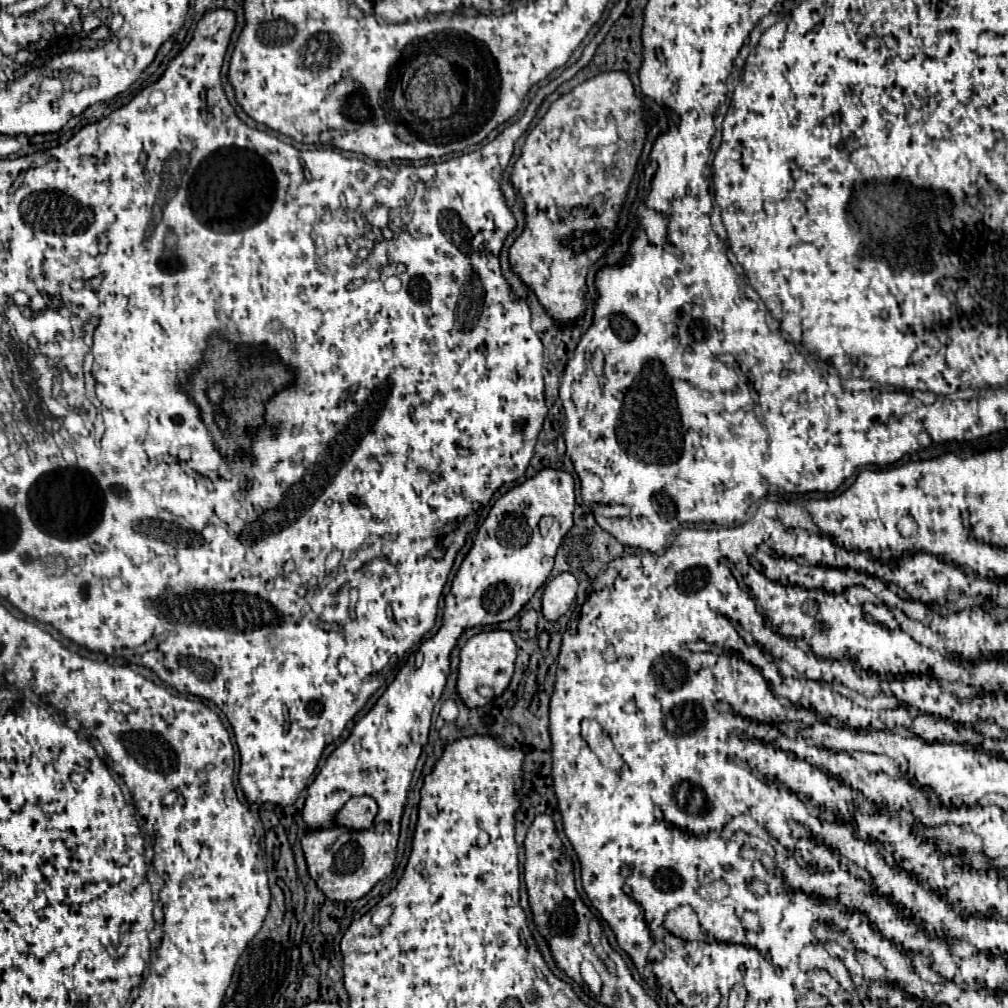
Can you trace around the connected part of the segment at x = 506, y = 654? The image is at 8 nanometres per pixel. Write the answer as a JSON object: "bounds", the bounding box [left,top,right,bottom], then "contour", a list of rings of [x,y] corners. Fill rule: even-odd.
{"bounds":[458,629,516,707],"contour":[[[494,629],[494,631],[482,631],[466,641],[466,645],[460,651],[460,669],[458,669],[458,695],[468,707],[484,707],[492,701],[492,697],[478,691],[480,687],[490,687],[494,695],[500,695],[512,675],[514,675],[514,661],[516,661],[516,643],[510,631]]]}

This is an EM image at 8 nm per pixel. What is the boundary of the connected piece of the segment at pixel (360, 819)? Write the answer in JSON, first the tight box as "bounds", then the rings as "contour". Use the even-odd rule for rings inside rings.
{"bounds":[334,797,378,831],"contour":[[[352,797],[334,817],[334,823],[338,827],[362,831],[370,829],[374,823],[374,817],[378,813],[378,805],[372,797]]]}

